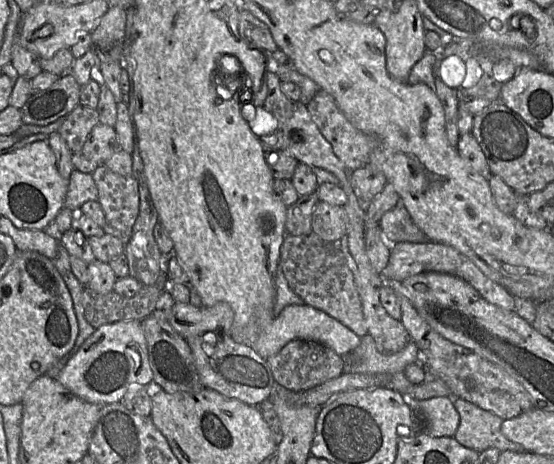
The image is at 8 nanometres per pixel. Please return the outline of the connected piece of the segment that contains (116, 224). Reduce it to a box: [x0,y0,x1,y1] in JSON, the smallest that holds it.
[91,165,139,245]

